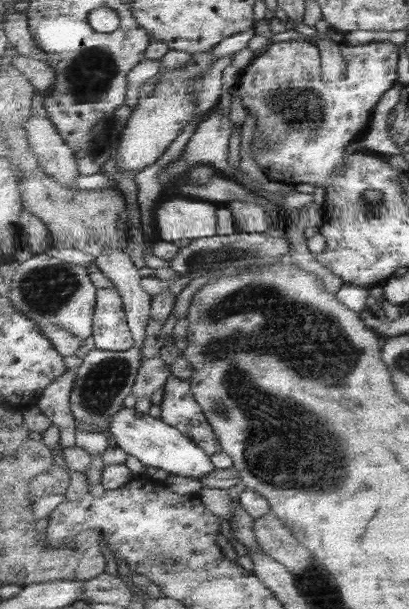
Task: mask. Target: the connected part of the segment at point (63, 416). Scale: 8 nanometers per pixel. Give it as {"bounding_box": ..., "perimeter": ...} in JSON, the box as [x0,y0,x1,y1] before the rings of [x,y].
{"bounding_box":[36,371,77,448],"perimeter":[[[66,371],[50,384],[36,405],[52,424],[60,428],[60,442],[64,448],[77,446],[77,421],[71,410],[71,397],[77,371]]]}

